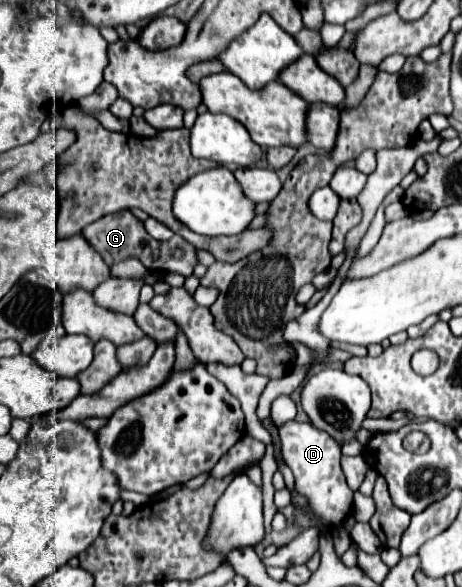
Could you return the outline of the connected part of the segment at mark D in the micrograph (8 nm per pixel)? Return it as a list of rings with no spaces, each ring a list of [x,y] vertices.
[[[288,421],[278,429],[278,433],[282,441],[282,457],[294,473],[294,491],[308,503],[308,511],[294,505],[294,525],[300,531],[310,527],[324,527],[326,531],[334,531],[346,521],[354,495],[340,469],[340,445],[326,431],[316,429],[312,423]]]

